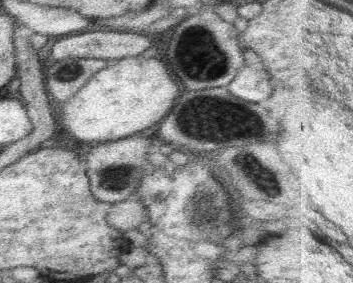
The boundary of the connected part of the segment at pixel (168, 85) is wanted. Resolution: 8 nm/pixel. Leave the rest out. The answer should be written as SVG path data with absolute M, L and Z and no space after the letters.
M131 56L111 62L97 72L67 104L61 106L59 118L65 128L83 142L111 142L161 122L183 92L181 83L169 74L157 58Z

